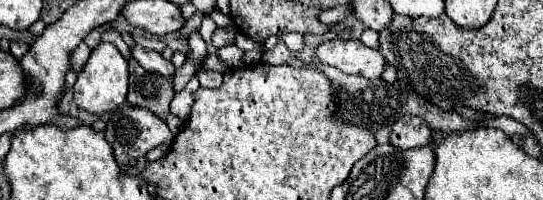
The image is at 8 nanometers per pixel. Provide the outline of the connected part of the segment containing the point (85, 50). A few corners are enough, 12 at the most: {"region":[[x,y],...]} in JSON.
{"region":[[84,42],[74,50],[72,70],[82,70],[92,48]]}

